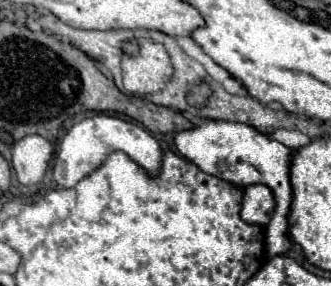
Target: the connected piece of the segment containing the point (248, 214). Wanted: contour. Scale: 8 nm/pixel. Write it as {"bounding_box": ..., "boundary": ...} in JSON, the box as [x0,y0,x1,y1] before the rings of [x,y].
{"bounding_box":[240,184,276,226],"boundary":[[[252,184],[244,190],[244,202],[242,202],[242,210],[240,210],[242,220],[246,220],[250,224],[268,226],[268,222],[274,214],[274,208],[276,208],[274,194],[268,186]]]}

